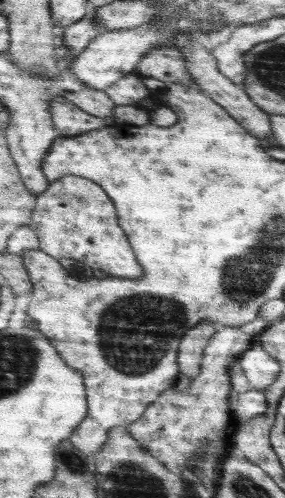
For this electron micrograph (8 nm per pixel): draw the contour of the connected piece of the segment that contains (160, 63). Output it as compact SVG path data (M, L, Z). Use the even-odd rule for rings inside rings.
M160 45L158 49L150 49L150 52L138 61L134 72L142 77L156 78L165 83L195 86L192 76L188 74L184 54L170 45Z

